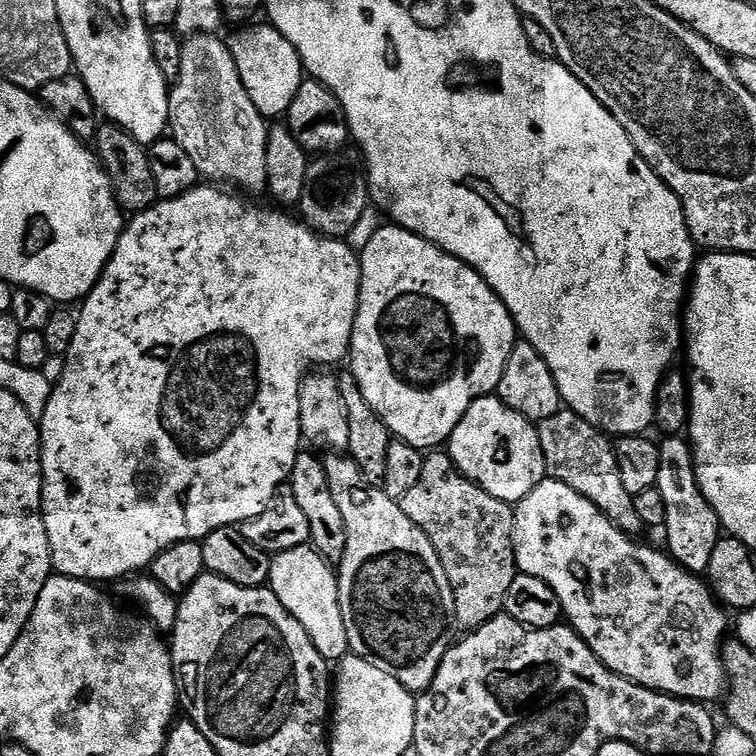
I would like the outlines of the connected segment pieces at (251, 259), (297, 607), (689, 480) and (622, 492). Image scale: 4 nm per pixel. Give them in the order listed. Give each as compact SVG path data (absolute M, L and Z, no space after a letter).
M197 186L189 192L183 192L172 200L161 199L144 212L137 212L125 223L124 233L118 238L118 246L110 258L110 262L104 267L104 273L100 281L94 286L89 296L85 296L78 308L76 329L74 330L74 342L70 342L70 350L64 357L65 372L63 379L56 383L54 398L46 402L46 414L38 422L40 425L40 465L44 471L44 494L42 507L44 521L46 522L46 534L50 538L50 550L52 551L52 563L59 566L58 572L62 576L72 576L75 580L89 582L101 582L100 580L120 580L140 574L145 571L162 550L166 550L172 544L178 542L190 542L199 540L203 542L211 532L219 528L243 526L250 518L258 518L266 506L276 497L276 493L288 483L288 475L292 473L294 462L302 450L302 437L300 434L300 411L298 410L298 394L300 382L308 375L309 371L317 366L332 366L328 364L340 364L349 359L352 350L352 335L354 334L354 322L358 314L358 302L360 301L360 257L357 249L349 248L344 240L334 240L327 236L318 236L307 224L299 219L291 220L289 213L284 210L271 212L268 208L259 208L256 204L247 204L245 197L231 196L220 186Z
M308 544L272 556L267 587L286 606L286 610L310 634L314 650L329 662L339 662L349 655L346 622L342 622L342 606L338 602L338 576L333 565L323 560Z
M683 435L669 436L659 441L658 478L655 488L666 502L666 518L662 529L668 535L668 548L673 560L693 574L707 573L710 554L722 539L720 520L714 514L710 502L702 494L696 481L696 467L692 461L691 443Z
M561 410L539 421L538 431L544 470L551 479L570 486L570 490L594 502L594 506L598 506L598 510L602 510L602 514L606 514L606 518L610 518L610 522L614 522L614 526L626 535L636 538L639 532L645 531L642 518L638 518L638 509L634 507L634 496L626 490L626 486L622 486L613 441L605 433L571 410Z

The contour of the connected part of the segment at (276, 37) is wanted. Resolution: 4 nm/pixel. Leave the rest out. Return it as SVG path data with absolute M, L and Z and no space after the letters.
M256 23L237 27L240 29L233 34L232 40L227 41L228 49L234 58L234 66L238 66L238 78L242 78L246 94L250 94L250 102L258 106L265 118L280 118L287 113L288 107L304 84L304 64L300 61L298 50L294 50L292 43L273 28L271 23Z

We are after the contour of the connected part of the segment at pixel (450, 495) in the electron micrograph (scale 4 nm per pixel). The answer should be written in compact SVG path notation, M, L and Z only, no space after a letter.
M432 450L425 455L422 475L418 477L417 484L398 503L406 518L410 518L410 522L414 522L414 526L418 526L418 530L430 538L442 562L442 570L446 570L446 578L454 594L455 627L475 630L501 615L506 602L506 590L510 590L510 582L514 582L518 575L512 545L512 531L516 521L513 505L494 498L494 494L486 494L486 490L482 490L472 480L467 480L444 450Z

